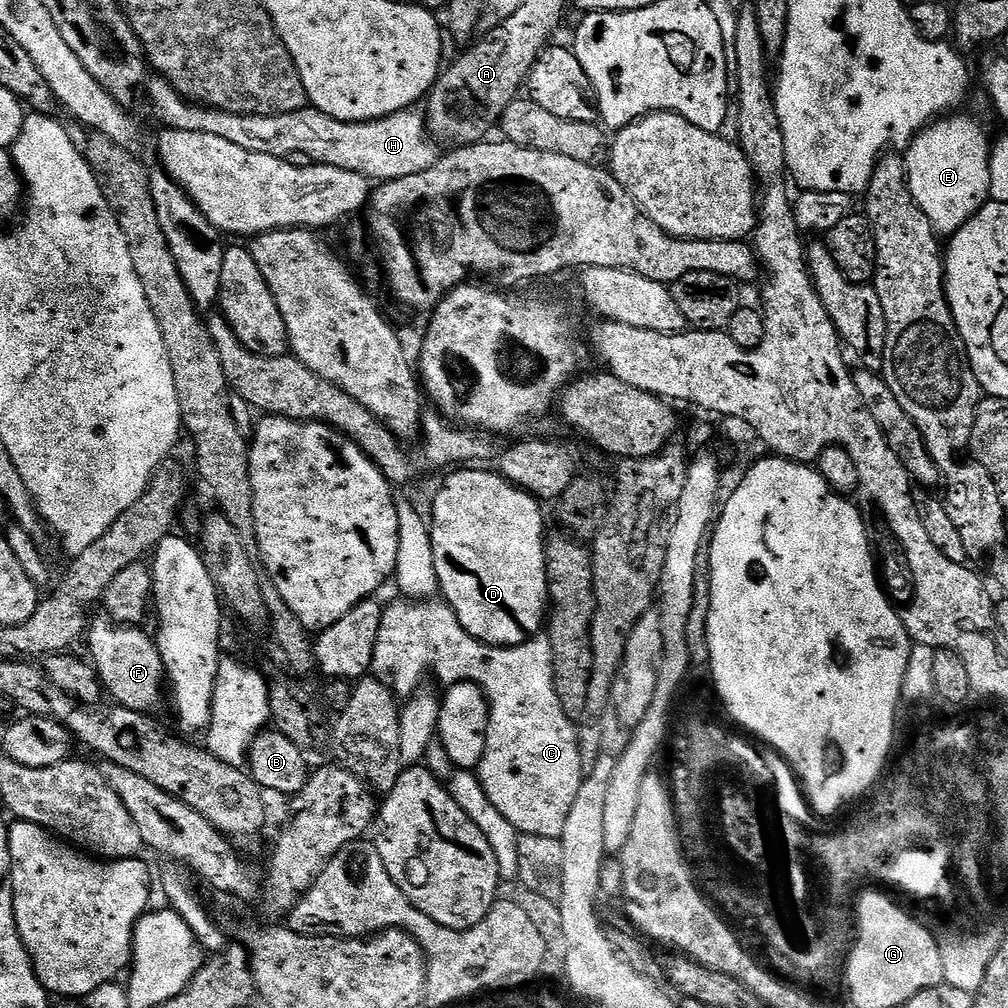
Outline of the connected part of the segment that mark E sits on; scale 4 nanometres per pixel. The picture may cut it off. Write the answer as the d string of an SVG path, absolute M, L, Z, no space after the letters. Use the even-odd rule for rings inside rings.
M960 114L933 120L906 149L910 194L914 194L914 202L930 218L930 226L937 234L956 232L990 200L986 191L992 155L988 132L978 121L956 115Z

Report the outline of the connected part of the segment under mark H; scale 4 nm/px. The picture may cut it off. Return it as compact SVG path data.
M152 78L147 81L148 100L162 120L164 128L178 130L194 130L198 134L214 134L218 138L226 138L226 142L234 142L234 146L242 146L242 150L254 154L270 154L271 156L288 156L302 152L308 154L313 162L326 166L338 166L338 170L354 170L354 174L362 174L372 182L410 178L410 174L422 174L422 170L430 170L438 159L437 141L433 140L423 115L416 110L395 112L386 118L378 118L370 122L342 122L338 118L330 118L311 106L298 110L294 114L278 114L277 116L239 116L226 110L210 108L195 103L183 96L174 86L163 78Z

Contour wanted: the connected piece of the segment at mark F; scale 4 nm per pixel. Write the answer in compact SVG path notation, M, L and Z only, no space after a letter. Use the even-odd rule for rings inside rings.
M107 618L93 619L86 632L90 663L100 676L103 691L113 696L115 703L130 711L151 713L166 696L166 681L162 658L155 639L140 626L121 626Z

